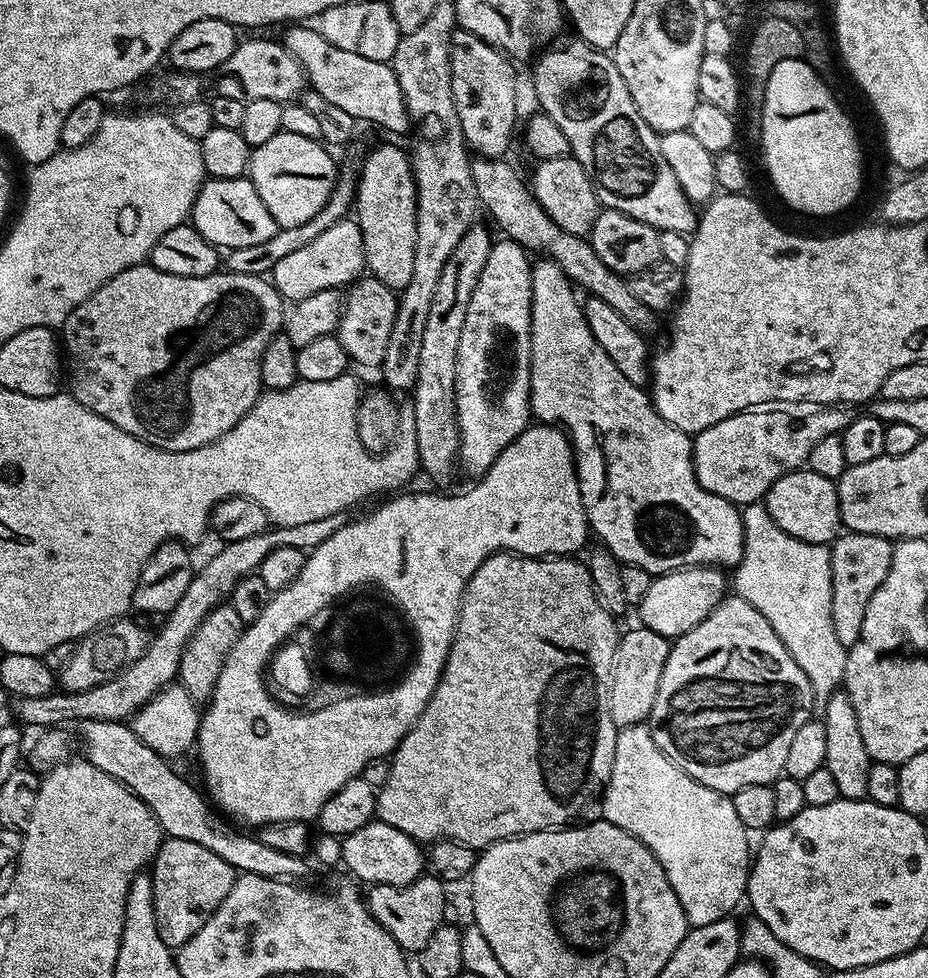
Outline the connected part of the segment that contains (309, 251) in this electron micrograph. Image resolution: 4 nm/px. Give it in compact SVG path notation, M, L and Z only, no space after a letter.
M345 218L334 222L334 226L318 234L318 238L313 238L307 246L301 246L282 258L282 262L274 266L270 279L285 301L295 302L310 298L310 294L318 294L318 290L343 289L361 279L365 268L362 230L355 219Z

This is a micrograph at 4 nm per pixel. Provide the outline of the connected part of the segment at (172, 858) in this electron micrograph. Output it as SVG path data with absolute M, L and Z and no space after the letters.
M168 838L156 851L156 857L150 865L150 875L154 886L154 918L158 922L158 935L168 948L178 950L186 942L190 942L190 938L194 938L194 934L198 934L198 930L206 926L218 906L222 906L238 873L230 866L230 862L222 862L222 858L214 854L214 850L206 850L206 846L198 846L198 842L182 842Z

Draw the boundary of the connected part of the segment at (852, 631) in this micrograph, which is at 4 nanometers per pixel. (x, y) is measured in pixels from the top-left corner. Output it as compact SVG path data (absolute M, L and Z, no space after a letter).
M845 531L830 545L830 570L832 571L832 601L830 614L834 622L834 634L844 648L852 648L862 634L862 622L866 622L866 606L874 598L874 590L882 586L892 561L893 541L878 534L858 534Z

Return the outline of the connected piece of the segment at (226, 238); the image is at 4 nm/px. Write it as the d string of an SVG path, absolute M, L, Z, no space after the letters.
M244 176L221 180L205 179L200 193L196 195L190 223L198 230L198 234L202 234L202 238L221 250L259 246L261 242L274 238L277 230L270 210L266 210L266 202L258 198L258 190L254 190L252 181Z

